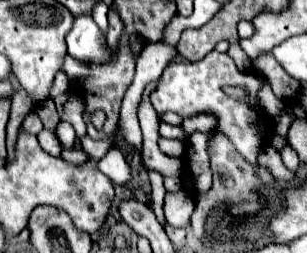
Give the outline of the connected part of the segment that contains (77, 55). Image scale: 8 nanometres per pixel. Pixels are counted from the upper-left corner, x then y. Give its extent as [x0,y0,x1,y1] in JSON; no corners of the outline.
[67,17,117,65]

